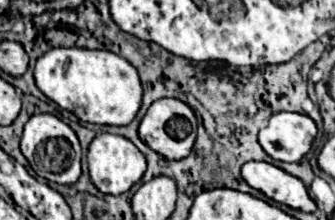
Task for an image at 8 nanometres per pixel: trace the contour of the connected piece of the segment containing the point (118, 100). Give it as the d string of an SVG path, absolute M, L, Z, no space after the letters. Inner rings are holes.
M52 47L36 59L34 79L38 89L62 109L76 113L86 123L128 125L142 101L138 71L120 55L100 49Z

